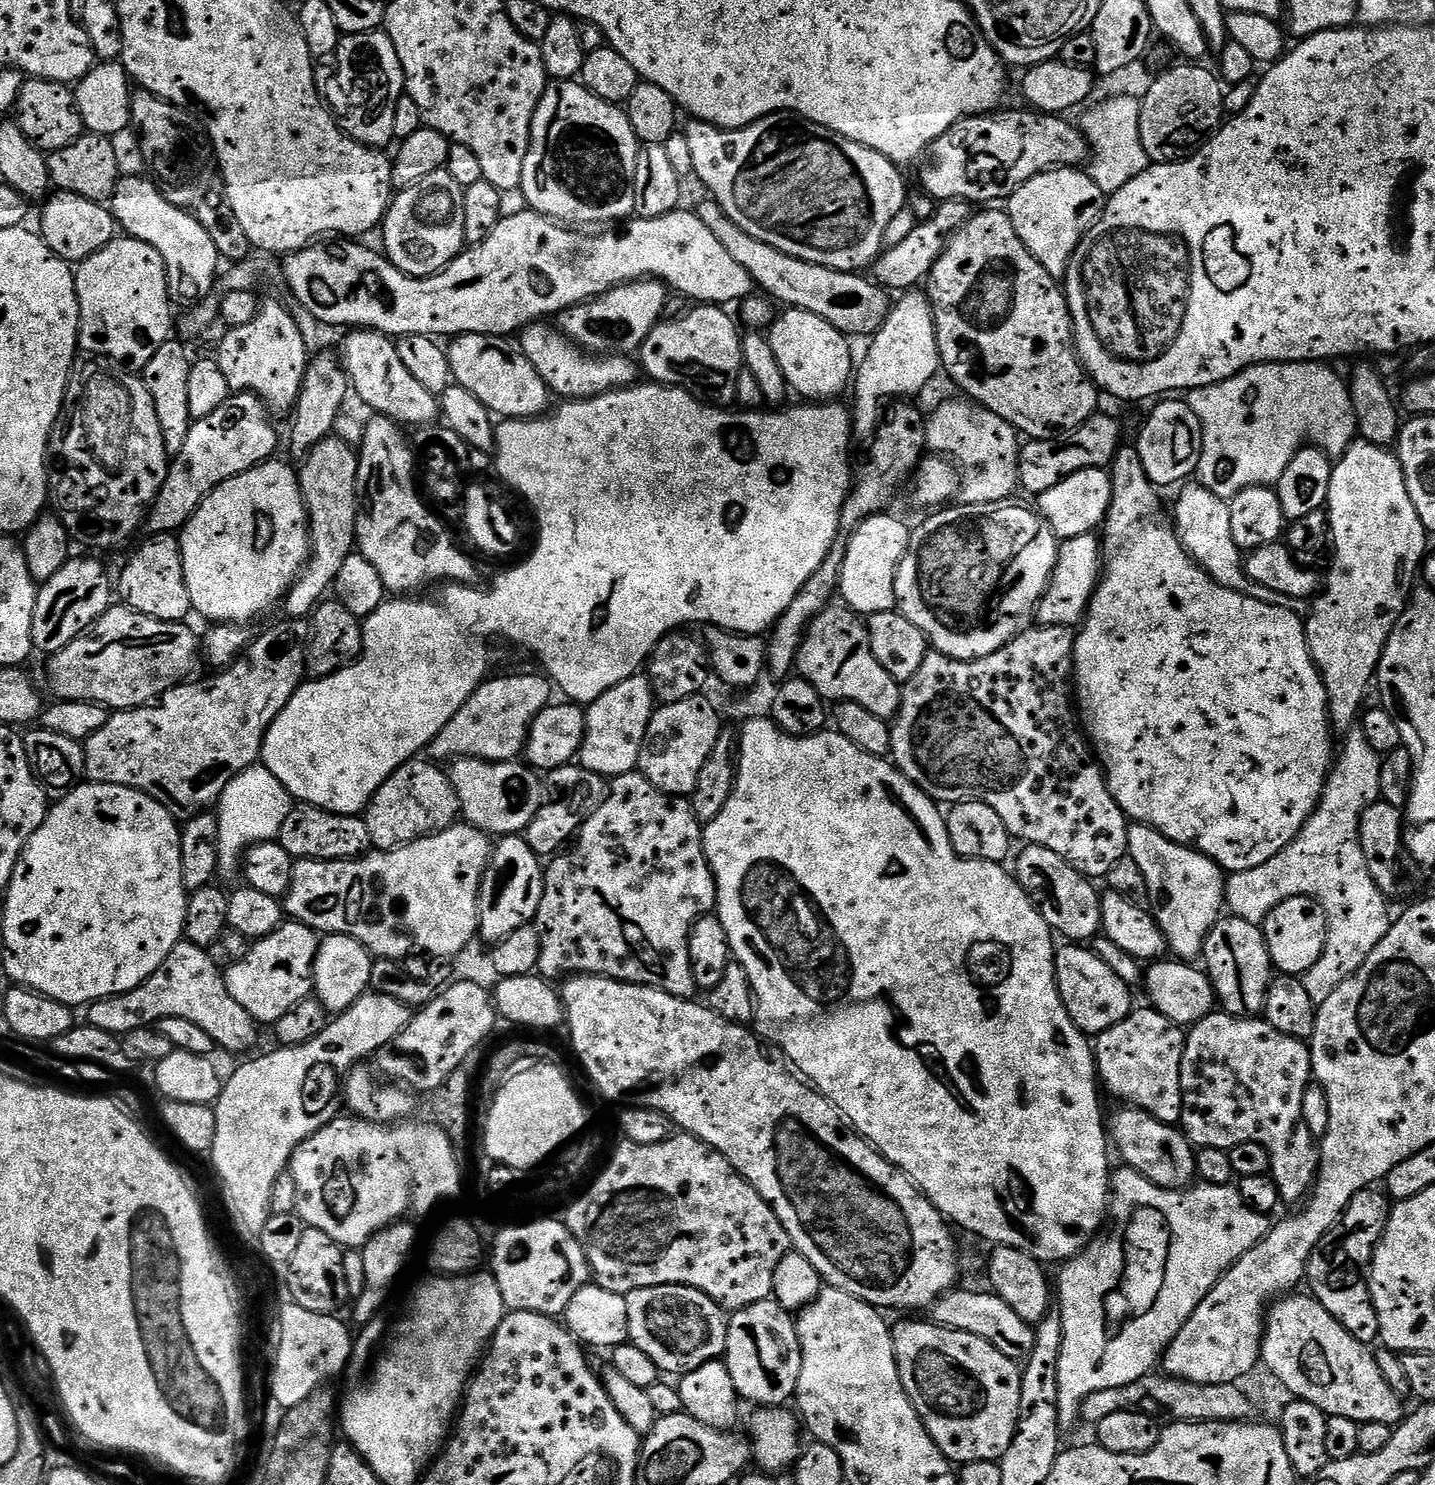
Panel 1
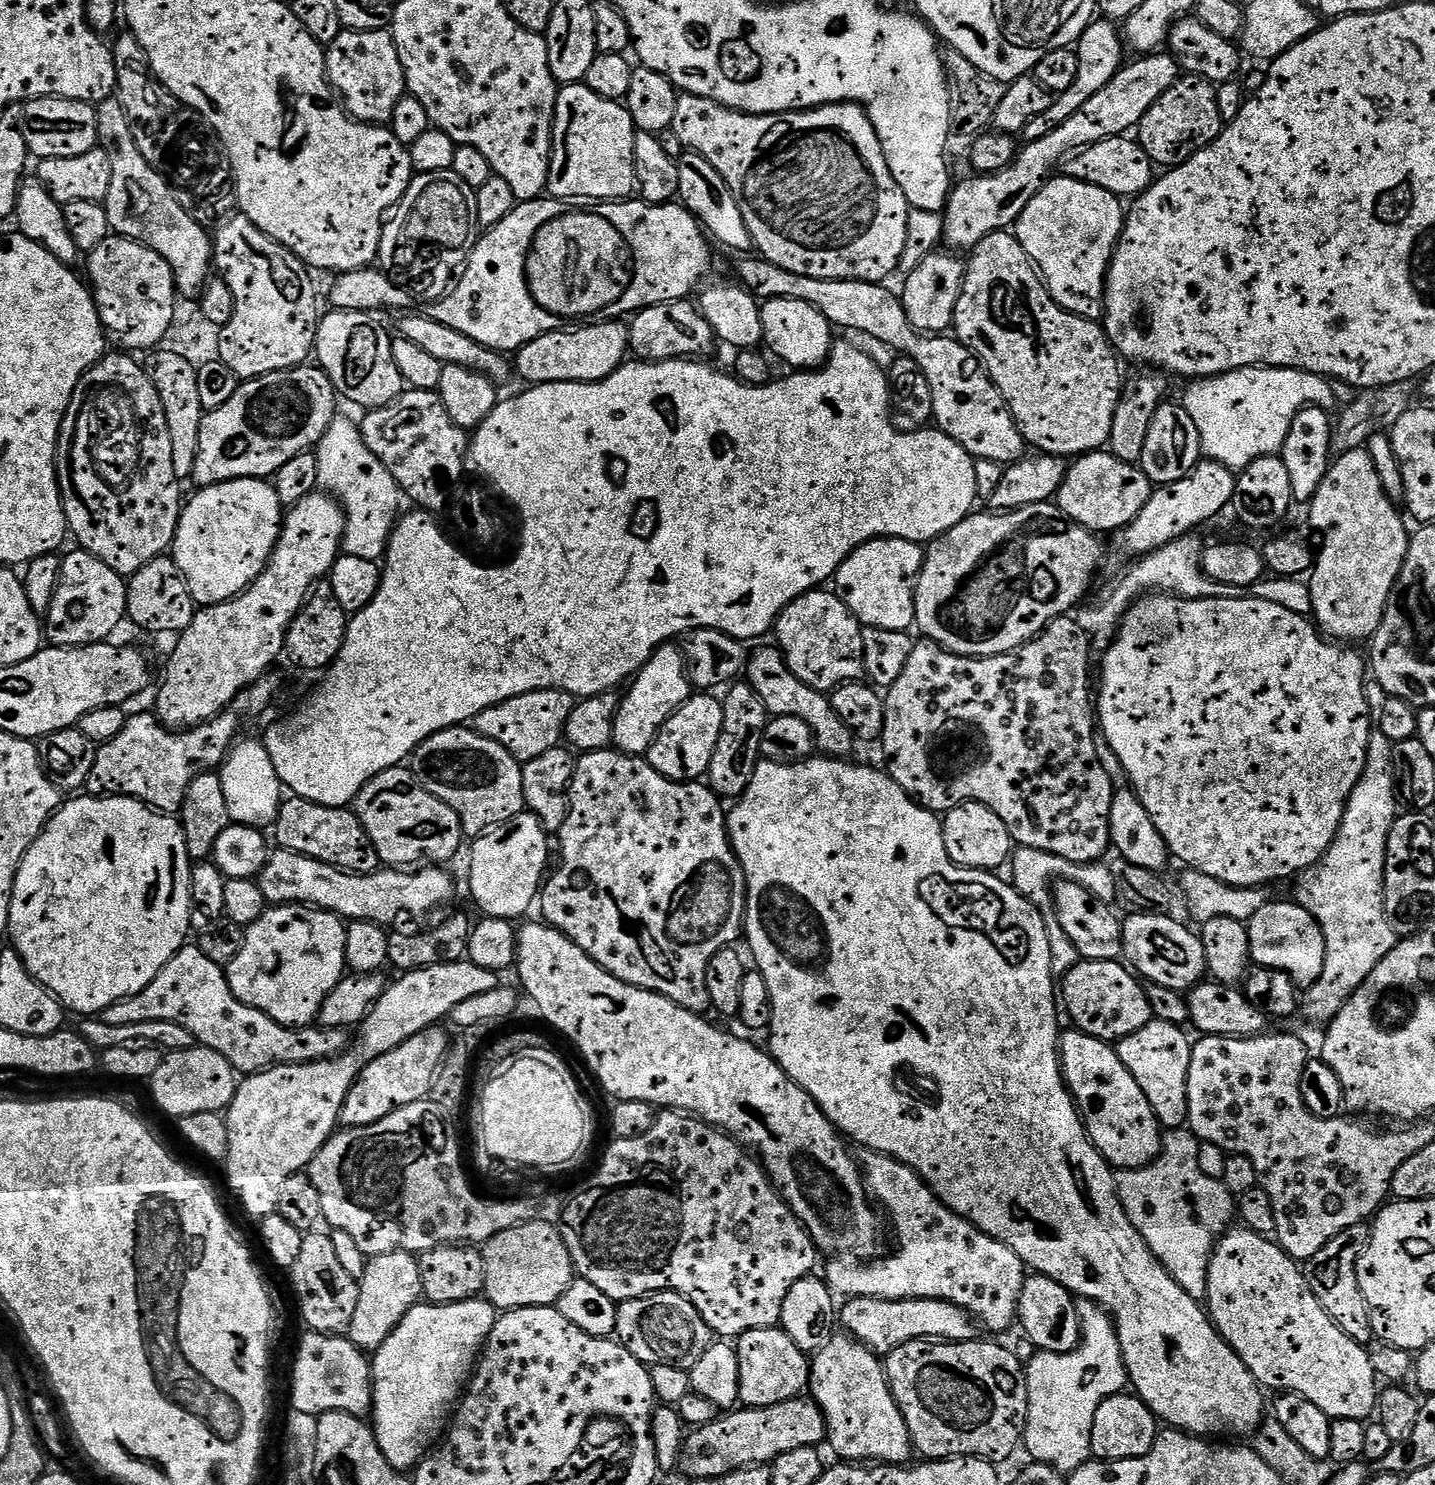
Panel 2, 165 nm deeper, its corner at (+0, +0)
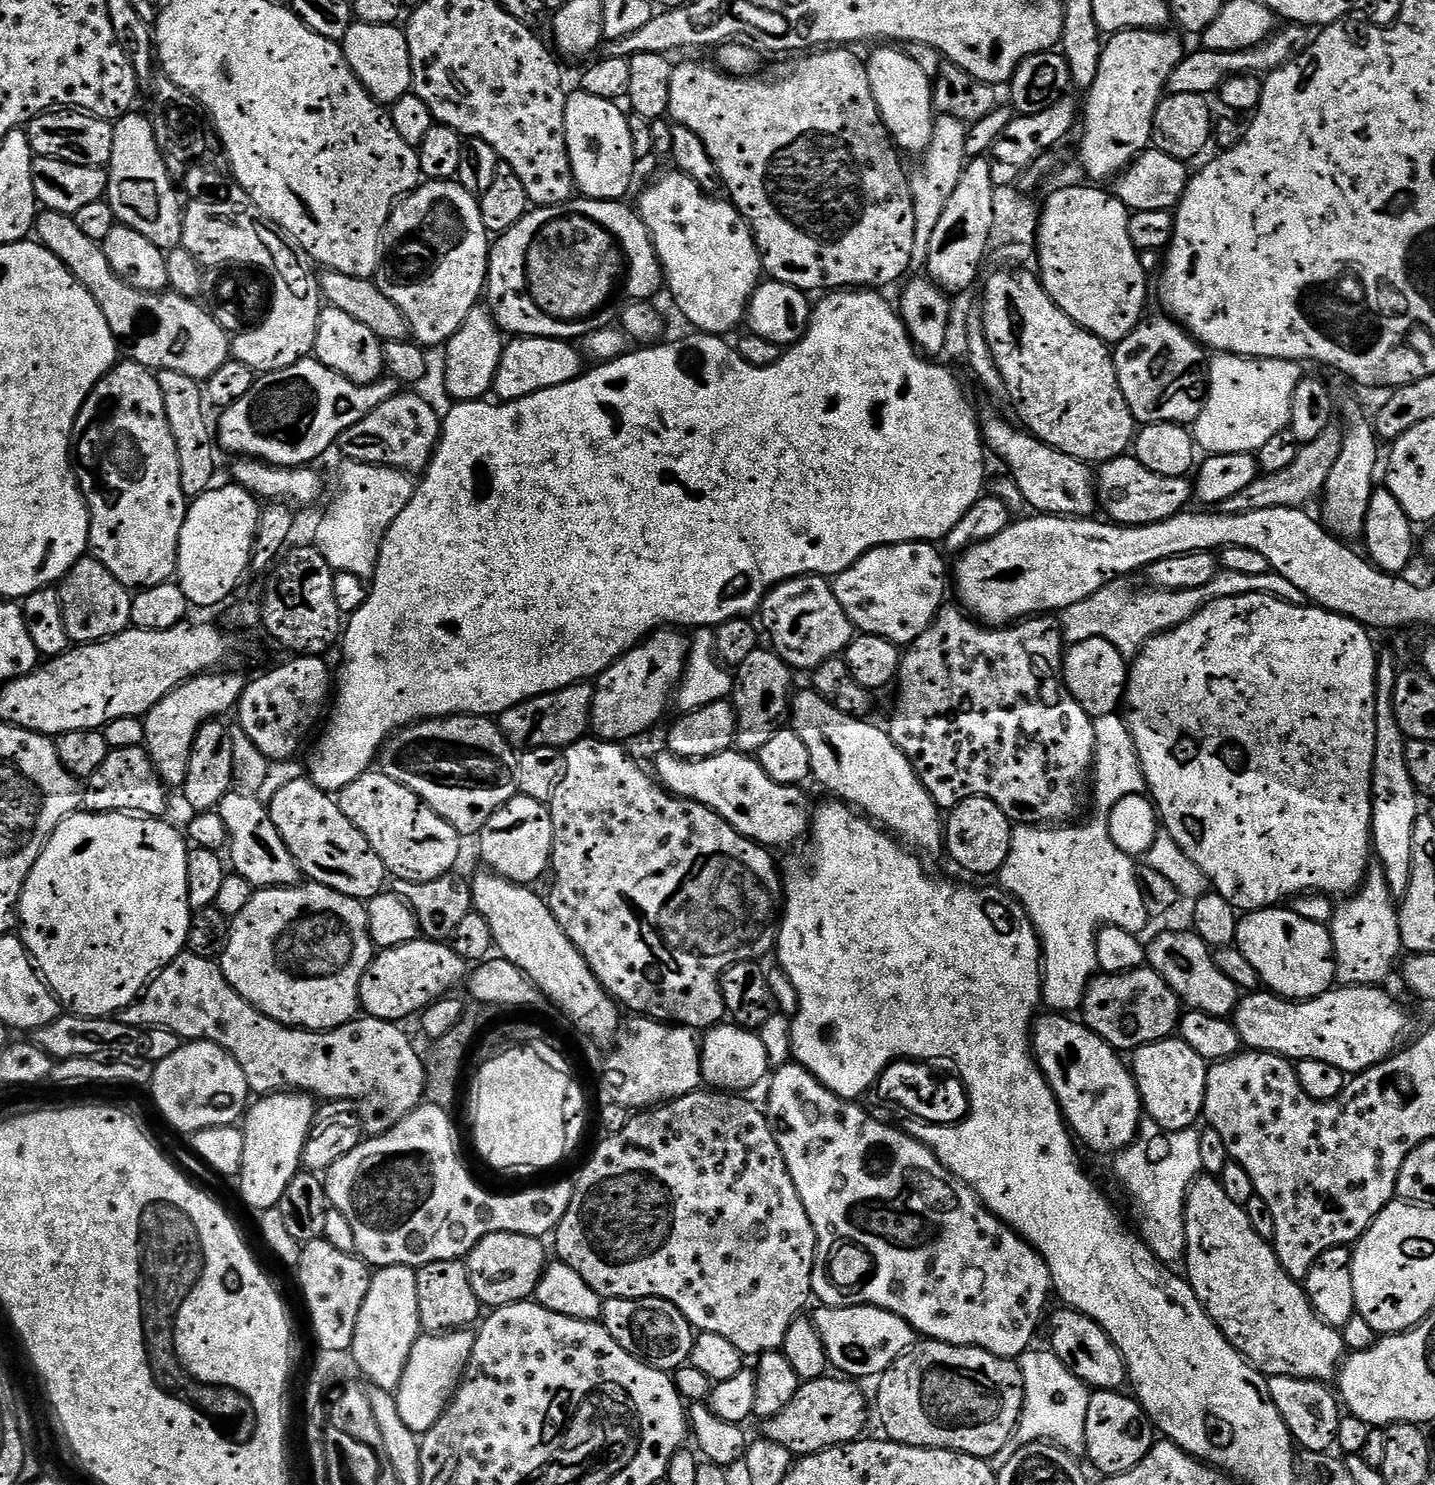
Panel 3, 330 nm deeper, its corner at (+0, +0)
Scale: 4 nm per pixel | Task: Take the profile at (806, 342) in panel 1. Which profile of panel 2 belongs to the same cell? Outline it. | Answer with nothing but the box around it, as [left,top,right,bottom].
[760,298,834,370]

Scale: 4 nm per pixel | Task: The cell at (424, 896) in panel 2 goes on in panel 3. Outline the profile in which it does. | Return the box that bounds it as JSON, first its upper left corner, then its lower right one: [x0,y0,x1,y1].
[218,790,302,890]

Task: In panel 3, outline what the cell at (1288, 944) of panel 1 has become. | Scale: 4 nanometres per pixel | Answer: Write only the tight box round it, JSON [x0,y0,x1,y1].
[1235,906,1337,1000]

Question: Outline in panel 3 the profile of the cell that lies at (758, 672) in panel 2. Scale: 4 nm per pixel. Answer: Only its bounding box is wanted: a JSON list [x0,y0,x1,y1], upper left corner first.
[790,690,944,852]

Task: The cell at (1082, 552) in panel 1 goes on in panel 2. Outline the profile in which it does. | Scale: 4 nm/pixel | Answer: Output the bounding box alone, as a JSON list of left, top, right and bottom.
[1115,458,1237,558]

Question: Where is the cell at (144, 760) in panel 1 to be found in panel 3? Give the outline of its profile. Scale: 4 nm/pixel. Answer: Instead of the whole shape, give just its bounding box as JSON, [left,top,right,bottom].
[82,747,169,818]

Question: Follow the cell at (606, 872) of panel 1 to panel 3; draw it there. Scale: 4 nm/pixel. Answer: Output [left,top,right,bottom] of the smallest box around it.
[546,738,784,1030]

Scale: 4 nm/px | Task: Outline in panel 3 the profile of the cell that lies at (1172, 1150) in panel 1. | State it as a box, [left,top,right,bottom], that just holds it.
[1032,1014,1142,1154]

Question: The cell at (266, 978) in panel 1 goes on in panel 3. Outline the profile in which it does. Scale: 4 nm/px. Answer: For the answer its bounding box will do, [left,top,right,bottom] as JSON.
[218,882,373,1032]

